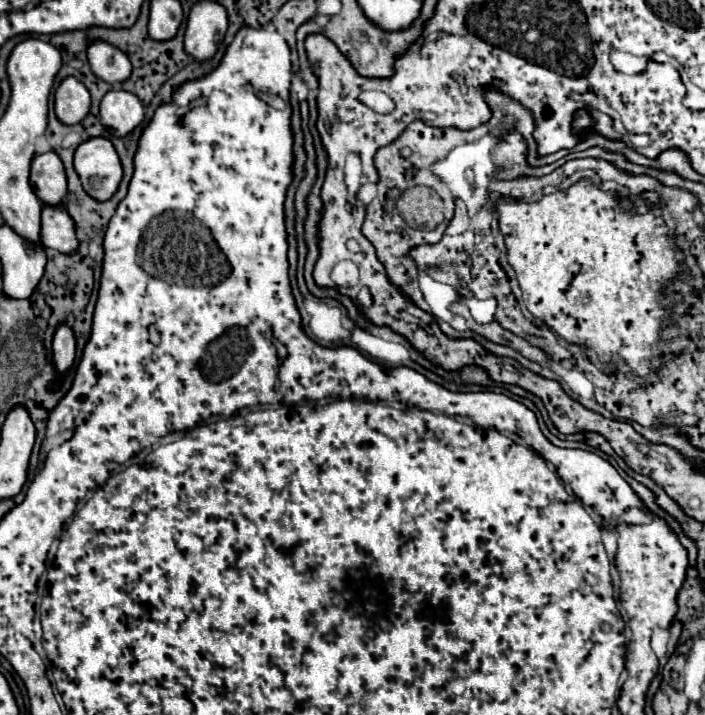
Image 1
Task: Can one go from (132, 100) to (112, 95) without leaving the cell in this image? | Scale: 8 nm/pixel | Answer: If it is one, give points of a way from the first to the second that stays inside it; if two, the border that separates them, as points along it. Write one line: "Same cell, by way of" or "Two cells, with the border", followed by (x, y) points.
Same cell, by way of (122, 96)

